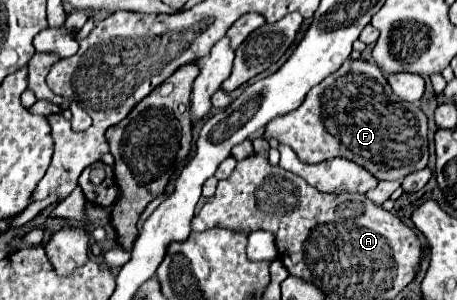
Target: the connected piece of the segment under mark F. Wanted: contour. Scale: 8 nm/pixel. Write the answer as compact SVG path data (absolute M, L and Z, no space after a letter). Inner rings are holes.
M347 59L335 73L315 85L305 101L291 113L279 115L269 121L265 127L265 139L277 139L279 143L289 145L301 161L319 163L331 157L343 157L353 163L359 163L369 173L381 179L403 179L413 171L419 171L427 165L429 159L429 139L427 139L427 117L417 103L407 103L393 95L387 79L375 63L363 59Z

